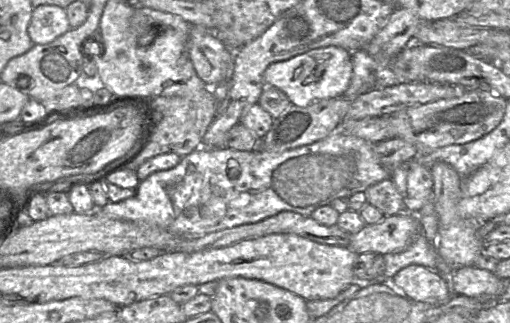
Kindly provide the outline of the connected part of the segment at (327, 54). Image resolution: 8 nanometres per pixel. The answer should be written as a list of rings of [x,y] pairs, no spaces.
[[[337,46],[320,47],[288,60],[270,64],[264,74],[266,87],[281,90],[292,105],[305,107],[312,102],[343,96],[353,74],[351,52]]]

